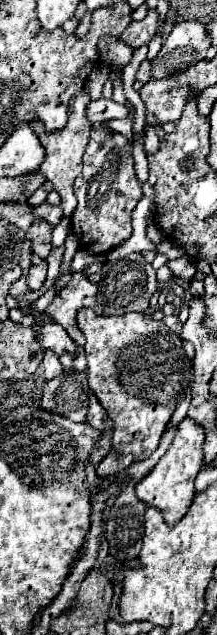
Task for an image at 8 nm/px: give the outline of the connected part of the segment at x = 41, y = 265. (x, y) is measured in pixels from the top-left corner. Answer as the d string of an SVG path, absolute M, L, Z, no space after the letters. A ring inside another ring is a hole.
M31 257L31 267L29 267L29 273L27 273L27 285L31 291L39 291L43 287L47 279L47 263L45 259L39 259L39 257Z

